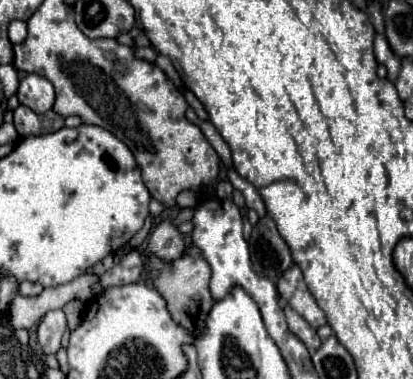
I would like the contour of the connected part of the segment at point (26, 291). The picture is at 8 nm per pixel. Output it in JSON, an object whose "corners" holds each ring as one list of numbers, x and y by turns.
{"corners":[[21,281,19,283,19,295,23,297,35,297,43,291,43,287,39,283,31,283,31,281]]}

